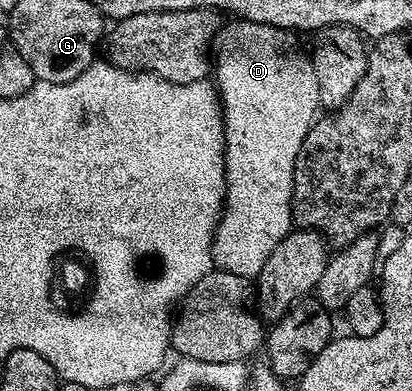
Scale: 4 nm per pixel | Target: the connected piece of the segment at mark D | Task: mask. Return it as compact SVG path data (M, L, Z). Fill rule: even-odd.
M241 19L235 20L233 23L235 25L227 27L226 34L224 34L224 29L212 49L212 77L216 82L218 96L222 103L222 132L226 139L226 204L222 206L222 220L218 222L218 229L214 232L214 265L226 273L254 279L257 278L260 267L264 267L268 255L272 255L272 251L276 251L276 243L280 243L280 239L284 239L292 231L290 204L294 190L294 160L308 135L310 126L319 116L320 106L314 66L309 56L302 57L297 43L294 42L295 34L293 32L274 29L271 25L257 25Z

